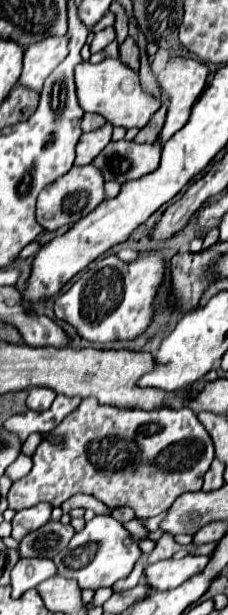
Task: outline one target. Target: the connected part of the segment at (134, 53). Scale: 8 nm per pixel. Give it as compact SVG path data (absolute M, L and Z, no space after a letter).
M126 37L124 43L120 43L120 49L118 51L120 51L120 61L126 67L130 67L132 71L138 71L138 67L140 67L140 49L134 43L134 39L132 37Z

